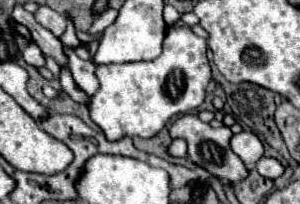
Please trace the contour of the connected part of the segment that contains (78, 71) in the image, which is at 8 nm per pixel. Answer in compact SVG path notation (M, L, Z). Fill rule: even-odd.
M62 45L62 49L64 49L64 55L68 57L68 67L70 67L70 71L72 71L74 81L84 89L84 93L88 93L88 95L96 93L96 91L98 91L98 79L96 79L96 75L94 75L96 65L94 65L90 59L88 59L88 61L82 61L82 59L74 53L74 49L70 49L70 47L66 47L66 45Z

